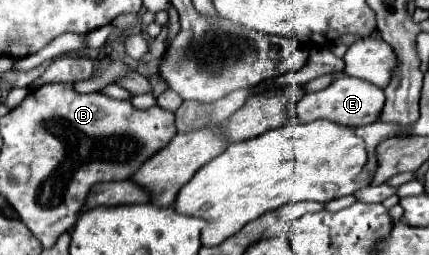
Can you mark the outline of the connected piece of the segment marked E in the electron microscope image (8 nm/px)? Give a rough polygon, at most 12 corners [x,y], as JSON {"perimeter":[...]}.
{"perimeter":[[341,75],[291,105],[299,123],[361,127],[379,119],[383,89]]}

